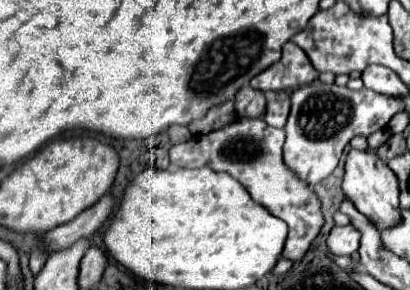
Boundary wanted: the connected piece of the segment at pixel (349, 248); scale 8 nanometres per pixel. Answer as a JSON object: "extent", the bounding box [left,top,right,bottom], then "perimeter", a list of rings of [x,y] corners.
{"extent":[327,225,361,255],"perimeter":[[[335,225],[327,237],[327,245],[333,255],[351,255],[357,251],[359,239],[361,239],[361,233],[357,233],[353,225],[345,225],[345,227]]]}

